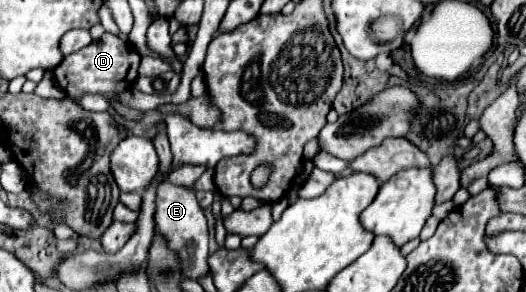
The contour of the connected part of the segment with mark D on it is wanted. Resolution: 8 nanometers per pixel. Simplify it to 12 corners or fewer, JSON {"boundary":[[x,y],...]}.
{"boundary":[[104,33],[54,77],[68,97],[130,89],[140,53]]}

